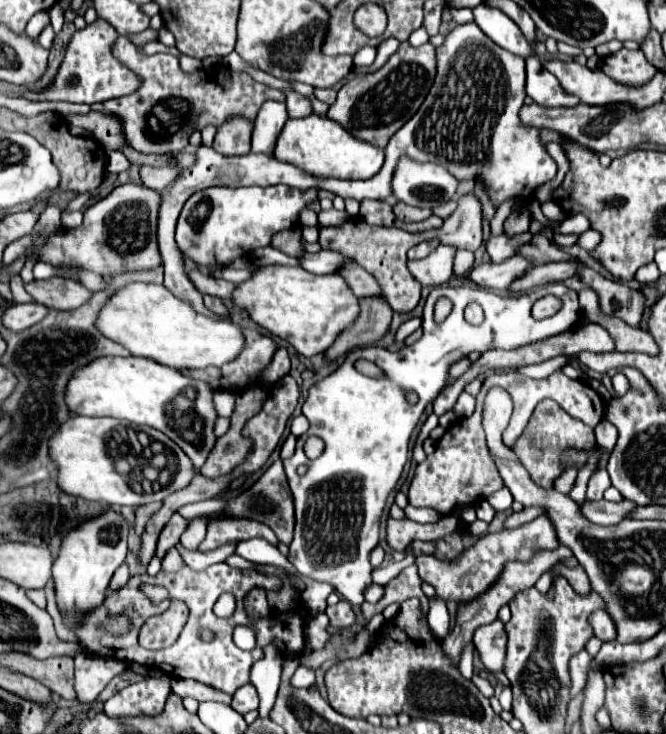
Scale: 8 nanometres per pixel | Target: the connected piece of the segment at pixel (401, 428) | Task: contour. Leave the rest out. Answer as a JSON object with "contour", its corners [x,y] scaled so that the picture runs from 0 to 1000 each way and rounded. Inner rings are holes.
{"contour":[[[826,386],[778,405],[751,405],[718,388],[661,388],[649,394],[637,416],[637,456],[622,470],[604,473],[601,478],[583,478],[568,470],[526,478],[514,500],[465,527],[462,544],[453,552],[453,563],[462,568],[465,584],[447,595],[444,617],[423,628],[444,693],[441,734],[432,745],[432,762],[444,778],[453,786],[495,794],[529,827],[541,827],[547,822],[547,805],[559,797],[556,751],[568,743],[574,693],[583,672],[601,653],[613,625],[613,601],[637,554],[673,525],[673,500],[706,478],[775,475],[853,451],[865,446],[868,437],[868,402],[844,386]],[[817,402],[838,405],[844,418],[820,437],[805,437],[796,421],[802,410]],[[661,405],[679,410],[679,424],[664,440],[655,440],[652,417]],[[703,413],[724,416],[730,426],[724,443],[706,443],[697,435]],[[541,486],[562,492],[574,503],[577,514],[559,516],[538,508],[532,503],[532,492]],[[610,535],[625,535],[628,546],[616,549]],[[465,593],[474,593],[489,604],[486,617],[471,628],[459,625],[453,614],[456,601]],[[450,634],[462,636],[453,650],[444,644]]]}

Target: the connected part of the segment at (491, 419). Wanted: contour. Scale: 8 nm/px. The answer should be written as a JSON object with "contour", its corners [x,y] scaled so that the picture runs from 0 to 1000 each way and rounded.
{"contour":[[[739,527],[730,538],[727,546],[727,560],[724,560],[724,579],[730,587],[730,601],[733,601],[733,612],[742,623],[751,625],[775,625],[775,620],[769,617],[769,612],[763,612],[754,604],[754,587],[760,584],[766,565],[769,565],[769,541],[760,530],[754,527]]]}

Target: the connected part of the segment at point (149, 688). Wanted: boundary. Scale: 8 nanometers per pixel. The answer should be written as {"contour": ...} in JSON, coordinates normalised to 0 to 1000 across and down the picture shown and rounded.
{"contour":[[[219,922],[189,939],[177,941],[156,958],[156,971],[162,977],[207,977],[207,974],[237,974],[246,966],[249,950],[255,944],[255,922]]]}

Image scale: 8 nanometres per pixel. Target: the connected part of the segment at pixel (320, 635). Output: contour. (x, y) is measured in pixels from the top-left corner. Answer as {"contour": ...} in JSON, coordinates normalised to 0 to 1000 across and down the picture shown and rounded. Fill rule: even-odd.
{"contour":[[[486,835],[462,838],[456,865],[459,865],[459,873],[468,884],[483,884],[492,876],[495,865],[489,862],[489,846],[492,846],[492,841]]]}

